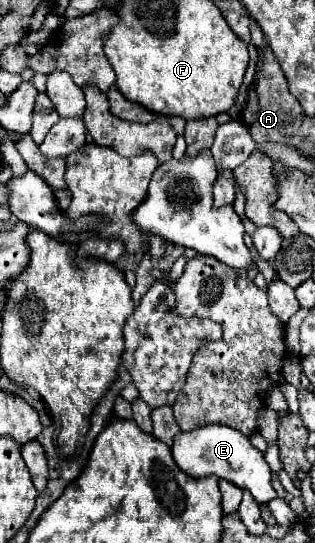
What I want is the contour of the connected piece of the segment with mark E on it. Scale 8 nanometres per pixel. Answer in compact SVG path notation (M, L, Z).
M211 424L195 428L191 432L181 432L173 440L173 458L177 466L193 478L217 476L227 482L233 482L241 490L249 490L257 504L265 504L277 496L271 486L271 470L263 454L249 442L249 438L239 434L239 430L235 428Z

